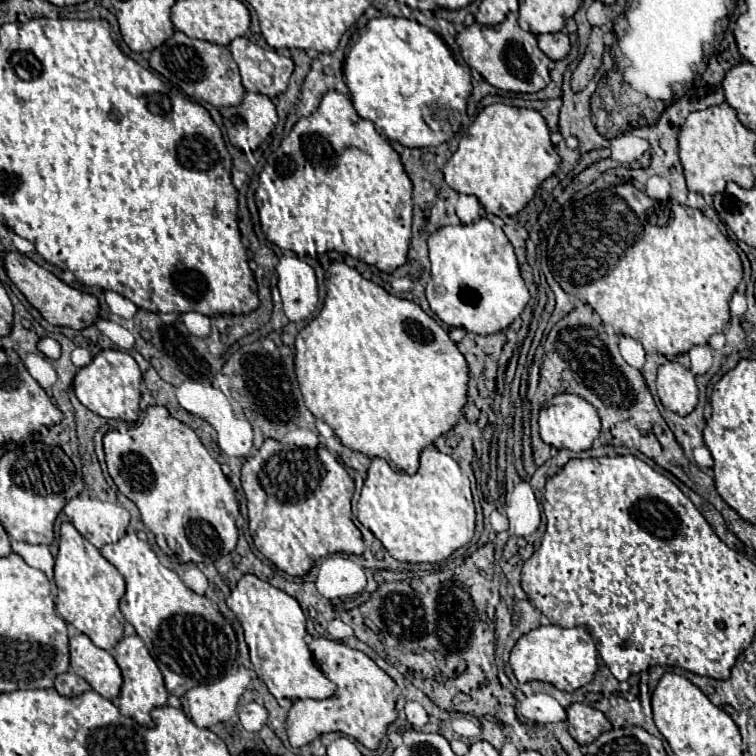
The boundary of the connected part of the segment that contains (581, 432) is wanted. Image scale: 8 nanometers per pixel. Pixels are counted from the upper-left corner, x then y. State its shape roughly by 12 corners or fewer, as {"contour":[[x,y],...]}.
{"contour":[[578,395],[552,397],[540,437],[556,449],[586,451],[600,433],[596,409]]}

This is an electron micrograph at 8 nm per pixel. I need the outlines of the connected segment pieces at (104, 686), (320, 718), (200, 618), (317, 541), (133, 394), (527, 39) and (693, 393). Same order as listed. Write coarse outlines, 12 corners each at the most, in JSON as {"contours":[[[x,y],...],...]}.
{"contours":[[[86,635],[70,639],[70,669],[118,697],[120,667]],[[312,639],[324,701],[286,719],[292,747],[342,731],[378,749],[396,713],[396,683],[362,651]],[[136,533],[100,551],[168,693],[220,681],[232,625]],[[266,439],[244,461],[250,537],[284,573],[360,555],[354,479]],[[118,349],[78,369],[74,393],[106,419],[136,421],[142,373]],[[510,13],[456,37],[490,85],[534,93],[550,59]],[[680,363],[658,369],[658,397],[678,415],[698,403],[696,377]]]}

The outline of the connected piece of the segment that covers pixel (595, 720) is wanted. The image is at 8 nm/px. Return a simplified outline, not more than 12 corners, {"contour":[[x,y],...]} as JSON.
{"contour":[[572,703],[568,731],[592,743],[608,723],[602,711]]}

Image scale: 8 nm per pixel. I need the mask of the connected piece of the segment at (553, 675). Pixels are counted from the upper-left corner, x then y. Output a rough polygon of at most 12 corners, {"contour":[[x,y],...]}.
{"contour":[[584,627],[532,629],[516,641],[518,683],[576,691],[598,651]]}

